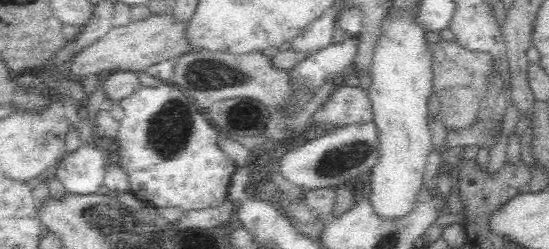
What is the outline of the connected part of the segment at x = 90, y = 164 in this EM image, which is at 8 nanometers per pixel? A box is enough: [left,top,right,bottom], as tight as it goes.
[57,144,107,195]

